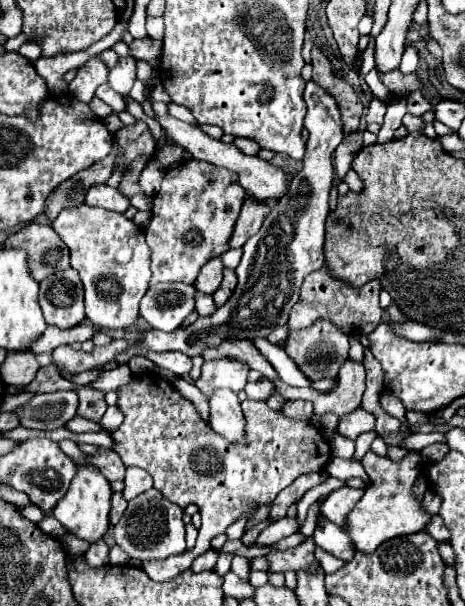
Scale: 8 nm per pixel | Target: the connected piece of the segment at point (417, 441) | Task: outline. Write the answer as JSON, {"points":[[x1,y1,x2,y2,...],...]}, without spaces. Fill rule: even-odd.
{"points":[[411,433,409,437,403,437,403,447,405,449,415,449,421,451,423,447,431,445,431,443,443,443,445,437,443,433]]}

